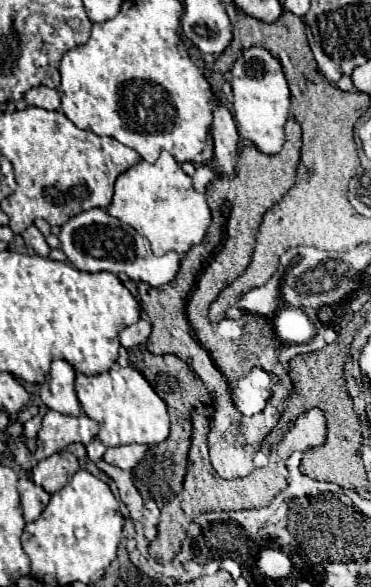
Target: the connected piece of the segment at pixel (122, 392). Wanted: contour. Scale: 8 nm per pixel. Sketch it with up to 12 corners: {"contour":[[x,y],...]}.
{"contour":[[132,366],[78,372],[108,448],[168,438],[166,404]]}

